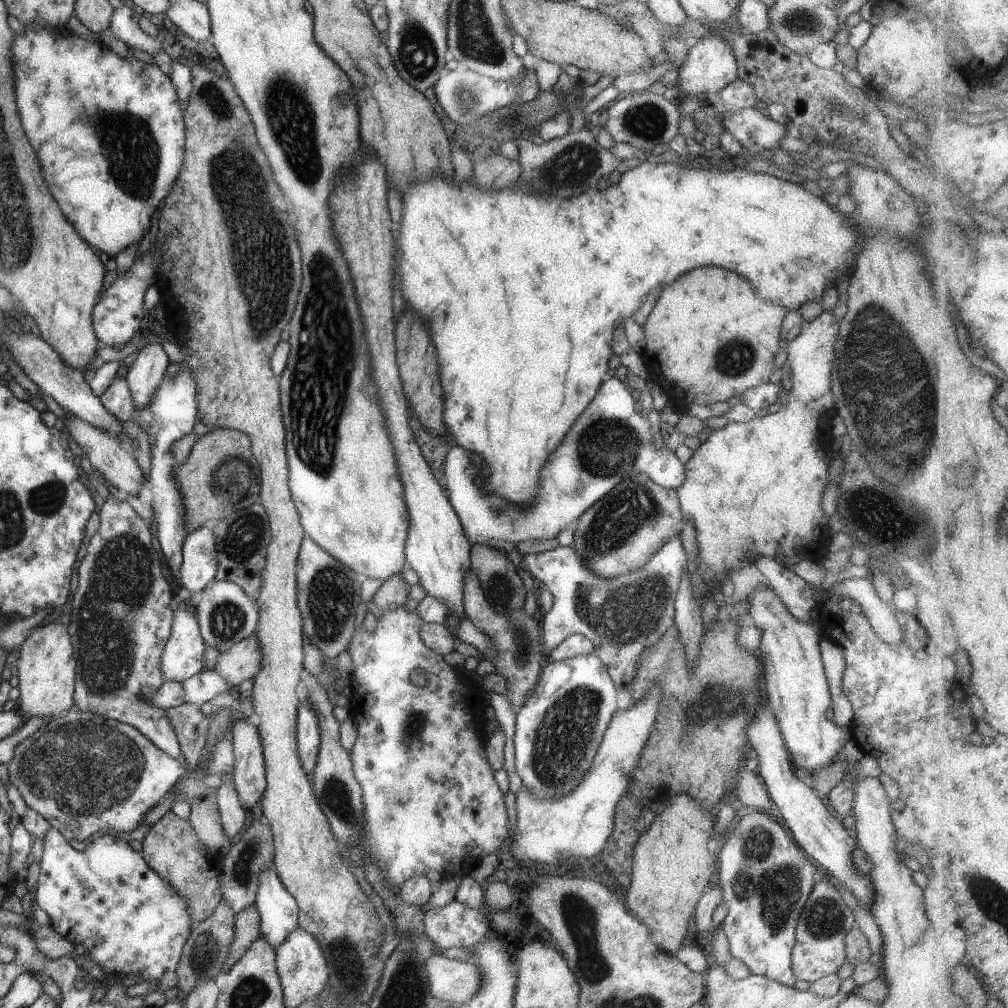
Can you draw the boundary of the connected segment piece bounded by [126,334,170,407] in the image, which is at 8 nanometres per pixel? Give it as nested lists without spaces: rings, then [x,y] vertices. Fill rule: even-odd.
[[[150,335],[151,342],[144,344],[138,350],[138,356],[132,362],[126,379],[130,393],[138,407],[149,403],[170,364],[163,344],[154,341],[158,336]]]

